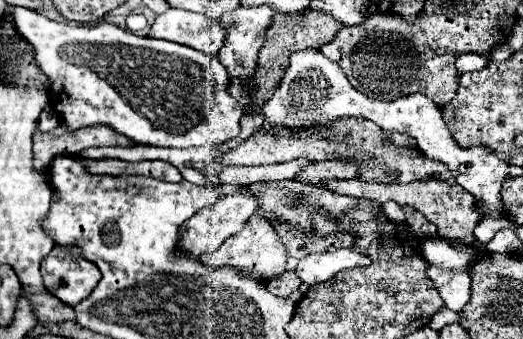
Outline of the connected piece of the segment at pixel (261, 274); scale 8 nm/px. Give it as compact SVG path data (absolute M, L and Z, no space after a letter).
M251 215L249 221L245 223L243 231L231 235L215 255L207 257L205 259L205 265L211 267L211 269L217 269L217 267L223 267L223 265L231 265L239 271L245 271L245 273L253 273L255 277L259 277L261 281L267 281L279 273L285 271L285 245L283 241L279 239L275 227L259 217L259 215Z

